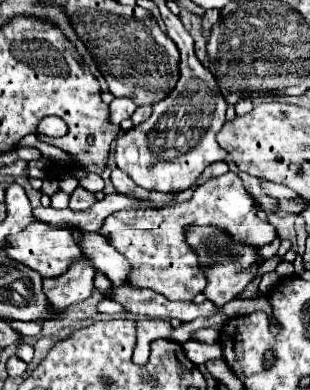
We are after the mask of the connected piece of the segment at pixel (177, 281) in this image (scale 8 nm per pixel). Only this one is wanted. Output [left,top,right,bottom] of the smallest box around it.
[102,172,276,300]

